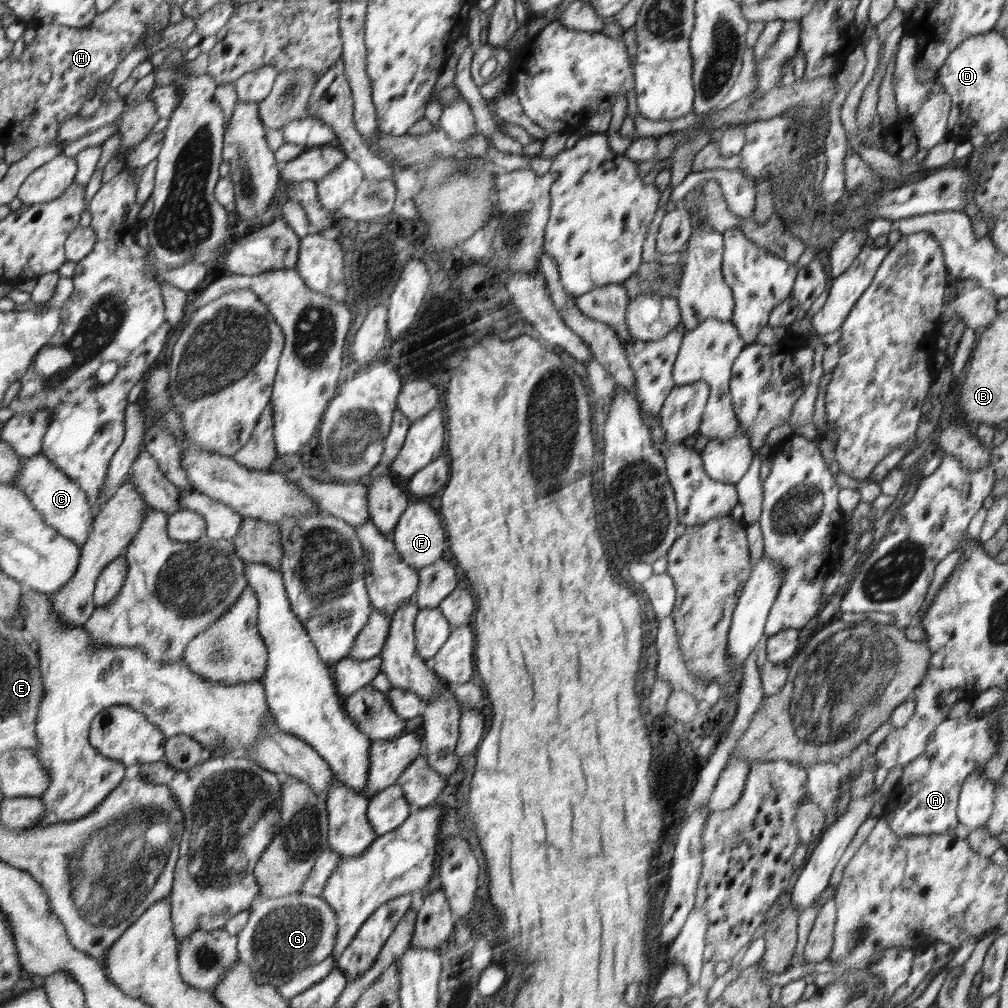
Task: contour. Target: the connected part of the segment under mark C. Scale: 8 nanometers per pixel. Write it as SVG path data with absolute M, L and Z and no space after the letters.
M43 452L32 458L23 457L23 463L23 471L12 485L27 492L36 508L43 512L48 524L58 528L64 536L75 540L81 547L86 546L96 519L88 492Z

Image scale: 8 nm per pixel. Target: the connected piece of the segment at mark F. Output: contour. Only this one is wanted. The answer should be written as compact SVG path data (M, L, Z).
M414 502L406 507L392 532L392 539L402 557L402 563L416 570L436 563L442 556L446 544L442 522L440 518L436 518L436 510L432 510L432 506L426 502Z

